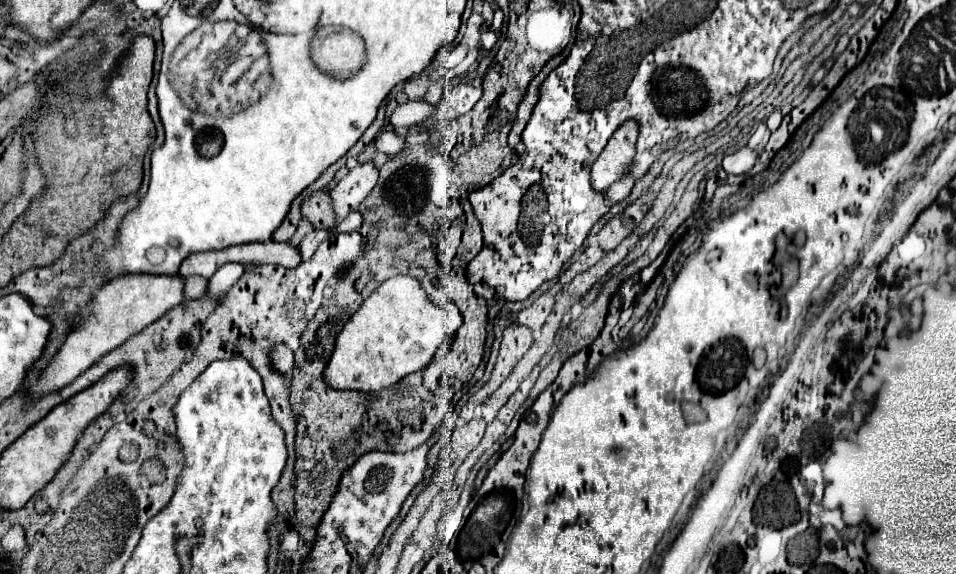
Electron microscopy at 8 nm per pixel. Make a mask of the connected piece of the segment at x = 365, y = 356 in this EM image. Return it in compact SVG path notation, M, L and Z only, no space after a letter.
M393 276L385 280L343 326L343 330L335 340L333 356L323 372L323 378L331 388L337 390L379 392L383 388L391 388L403 376L425 368L431 362L437 348L443 342L451 342L455 338L459 324L461 324L461 314L457 306L453 306L451 302L447 302L445 306L433 304L413 276Z

